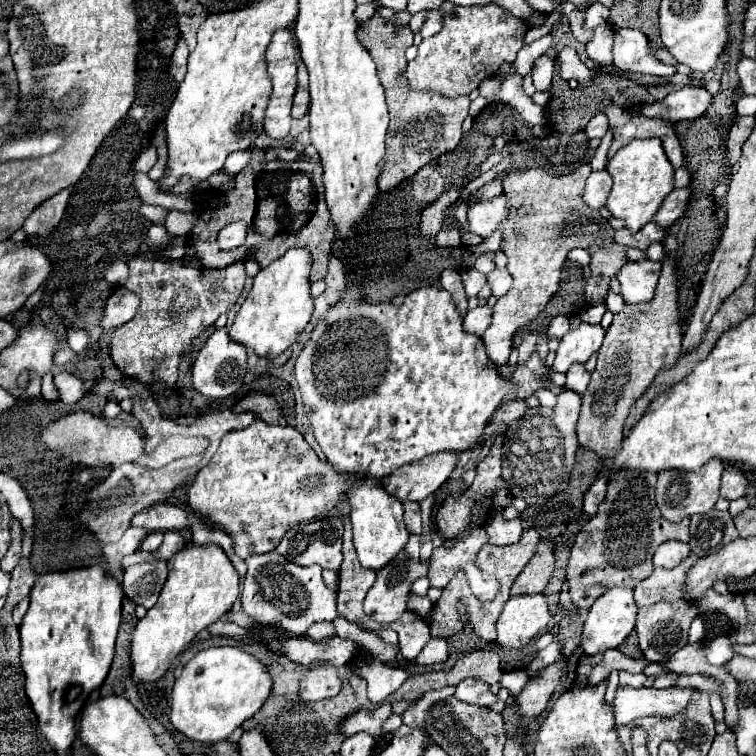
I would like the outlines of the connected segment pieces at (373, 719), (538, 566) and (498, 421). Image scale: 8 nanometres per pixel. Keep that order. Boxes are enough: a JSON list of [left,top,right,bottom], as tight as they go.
[[340,702,392,736],[512,540,554,594],[486,400,526,436]]

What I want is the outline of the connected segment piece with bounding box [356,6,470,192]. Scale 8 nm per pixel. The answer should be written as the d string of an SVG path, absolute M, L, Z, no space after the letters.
M380 6L376 14L362 22L356 30L356 36L362 46L370 52L372 60L378 66L378 78L386 92L390 126L386 134L386 168L378 178L378 186L382 192L388 192L408 178L412 178L422 166L440 158L442 154L454 150L462 138L462 122L468 116L470 98L446 98L432 92L414 92L408 86L404 76L406 72L406 48L412 46L412 30L408 26L394 26L392 10Z

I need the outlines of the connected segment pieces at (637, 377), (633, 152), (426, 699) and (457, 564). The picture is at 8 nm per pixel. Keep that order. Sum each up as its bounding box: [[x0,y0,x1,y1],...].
[[576,256,682,460],[606,138,674,232],[400,686,454,728],[428,528,488,588]]

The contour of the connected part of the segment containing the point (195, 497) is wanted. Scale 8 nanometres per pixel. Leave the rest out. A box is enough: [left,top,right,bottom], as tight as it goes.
[188,418,346,558]

